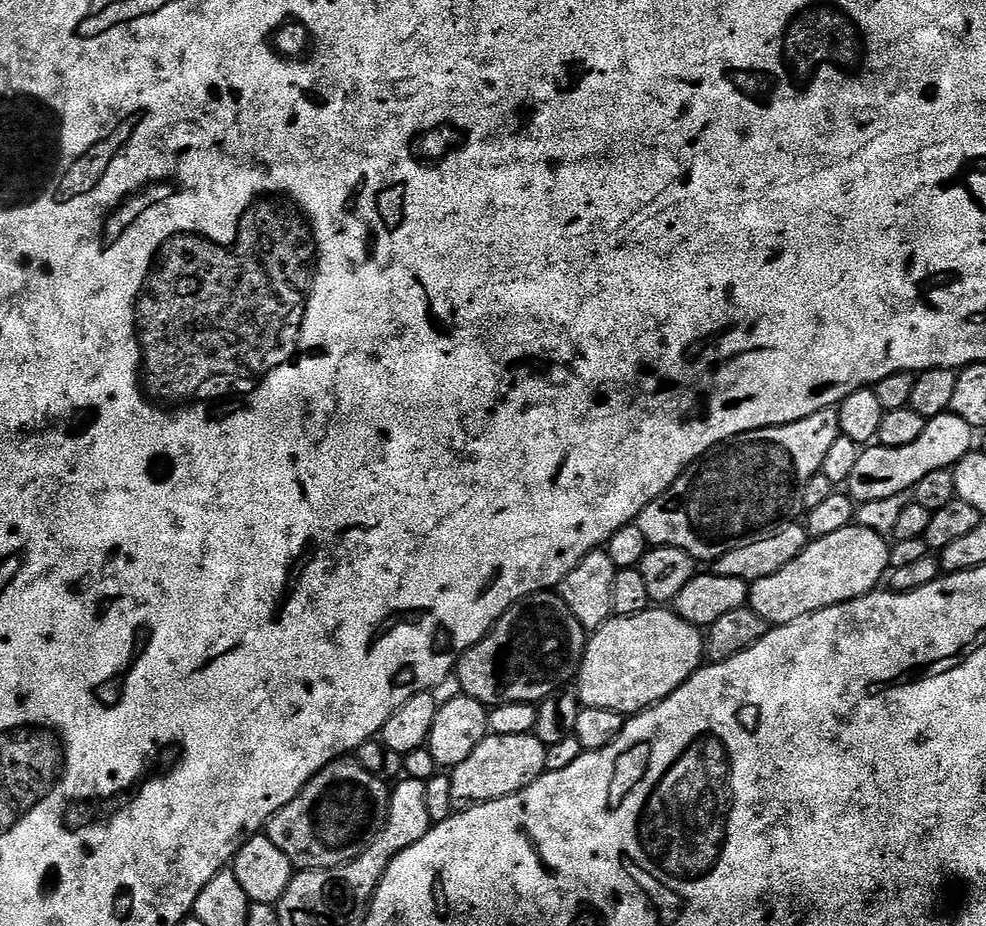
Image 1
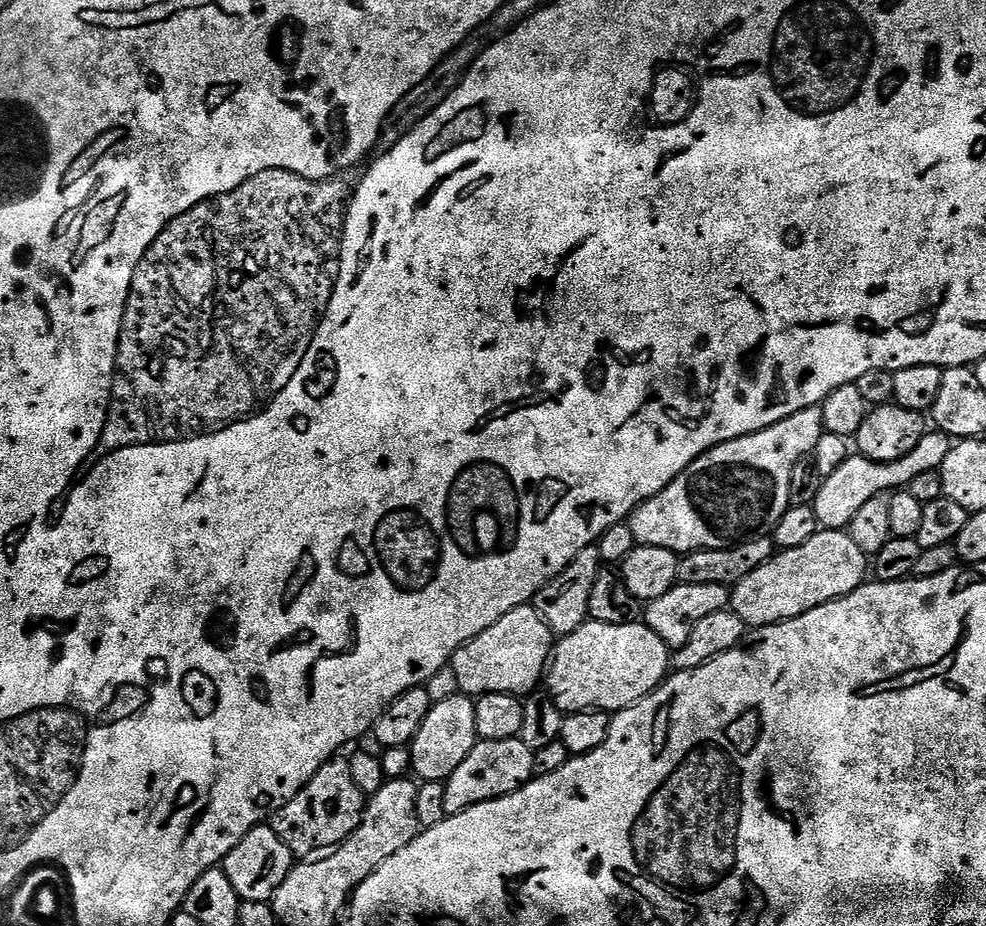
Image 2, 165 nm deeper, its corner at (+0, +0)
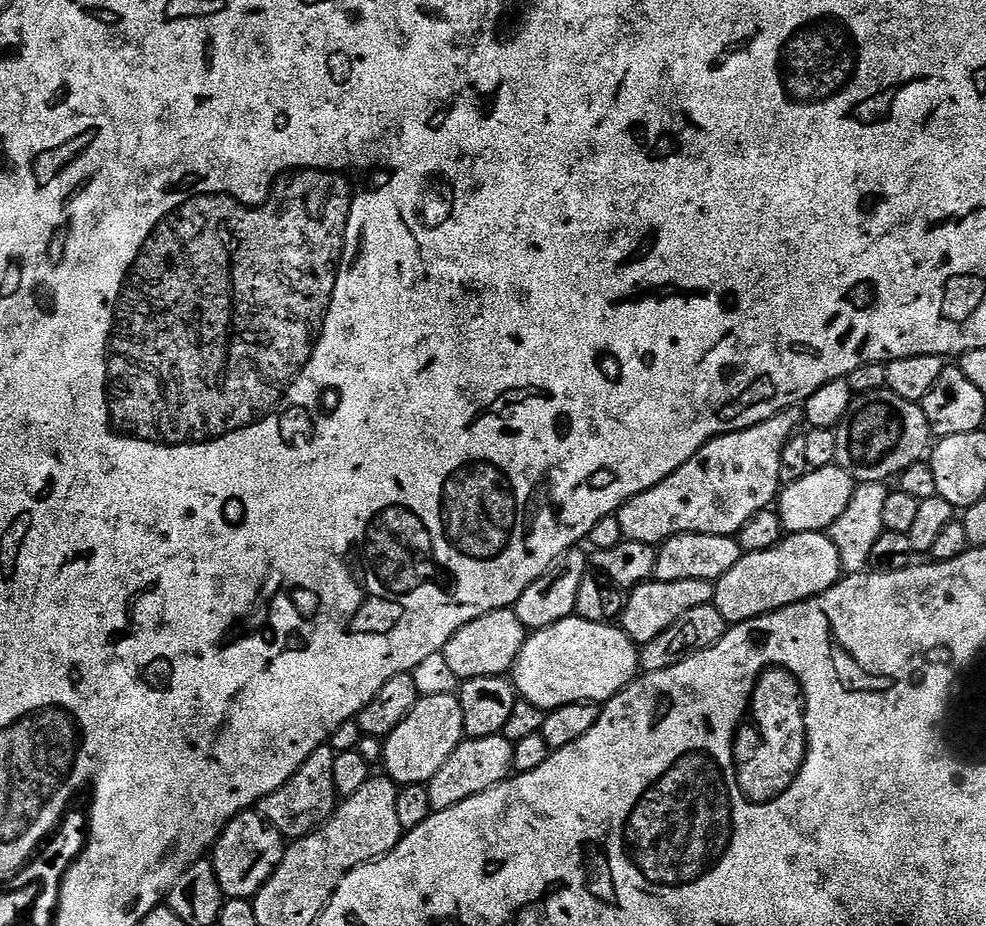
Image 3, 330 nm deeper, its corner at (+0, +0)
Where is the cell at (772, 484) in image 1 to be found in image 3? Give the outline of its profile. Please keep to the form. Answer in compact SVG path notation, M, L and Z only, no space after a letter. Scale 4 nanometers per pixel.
M799 407L787 408L784 412L774 414L761 424L750 426L741 432L727 432L703 444L673 476L667 476L658 486L630 498L615 517L620 523L621 534L625 540L637 540L653 546L659 546L672 536L683 532L698 534L722 534L736 536L754 518L754 514L769 507L782 491L780 471L782 470L782 450L791 436L797 435L796 428L802 424L802 412Z

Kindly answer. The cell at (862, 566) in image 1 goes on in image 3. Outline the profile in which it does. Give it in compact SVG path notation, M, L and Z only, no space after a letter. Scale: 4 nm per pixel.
M827 531L794 532L785 535L784 539L770 550L744 552L739 562L730 566L730 570L726 570L722 579L715 581L716 599L714 603L716 609L722 614L722 618L728 620L729 625L741 624L747 620L777 612L791 604L809 600L826 590L830 590L842 579L843 572L844 567L842 566L842 558L838 554L838 546L834 546L832 537Z

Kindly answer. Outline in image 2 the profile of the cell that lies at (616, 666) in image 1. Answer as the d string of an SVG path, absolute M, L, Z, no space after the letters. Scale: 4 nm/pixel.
M589 619L578 630L568 636L559 637L550 663L546 669L547 695L552 697L560 711L586 712L590 708L599 708L609 714L615 714L621 708L628 708L631 704L641 700L664 683L670 672L670 649L668 644L654 634L647 624L633 622L631 624L607 624Z

